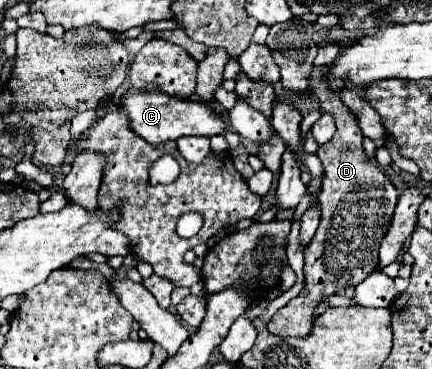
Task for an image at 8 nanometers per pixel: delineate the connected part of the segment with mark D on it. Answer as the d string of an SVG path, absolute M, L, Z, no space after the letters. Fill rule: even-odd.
M323 41L315 57L315 69L311 73L313 91L321 97L321 109L331 113L337 123L337 133L325 145L319 145L317 157L325 167L323 185L319 191L319 209L321 223L309 249L305 249L305 287L293 301L279 309L269 321L267 329L273 335L281 337L305 337L313 325L313 307L325 295L333 295L337 289L343 289L347 283L361 283L371 271L377 269L379 245L391 225L391 217L397 205L399 191L387 173L373 165L363 149L363 133L357 125L357 119L347 109L347 105L333 95L329 81L321 71L323 65L329 65L341 51L341 45L335 41Z

